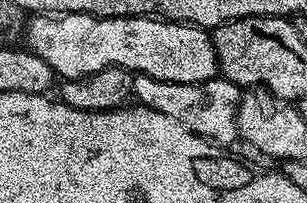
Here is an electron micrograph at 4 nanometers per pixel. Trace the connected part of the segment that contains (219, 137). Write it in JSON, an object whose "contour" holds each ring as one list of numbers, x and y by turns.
{"contour":[[144,75,134,76,133,79,133,97,140,104,147,106,149,109,159,111,170,122,176,123,182,130,190,129,197,137,206,137,209,141,214,141,217,145,229,145,232,141,238,140,237,136,237,108,243,96,242,86,231,83,220,75,204,81,198,85,191,83,171,83,170,81,160,81,154,77]]}

